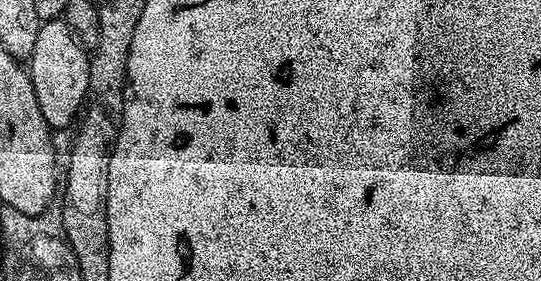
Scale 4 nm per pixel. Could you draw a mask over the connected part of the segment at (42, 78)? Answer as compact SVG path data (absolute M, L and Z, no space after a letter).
M61 19L40 24L37 43L33 43L29 58L29 72L37 103L41 107L41 115L45 115L45 123L52 130L59 131L66 125L76 124L87 100L90 66L88 50L80 45L67 24Z

